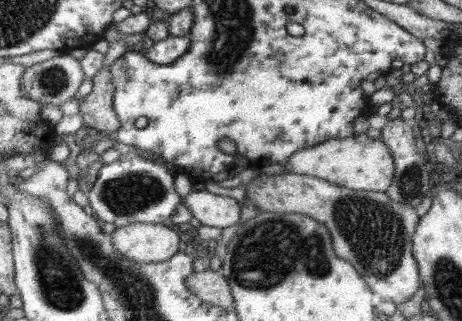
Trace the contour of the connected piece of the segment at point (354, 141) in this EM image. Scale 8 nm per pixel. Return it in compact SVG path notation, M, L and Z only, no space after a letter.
M365 133L348 138L331 138L319 145L299 150L283 164L285 170L302 176L315 176L352 190L385 192L394 180L395 159L381 139L371 139Z

